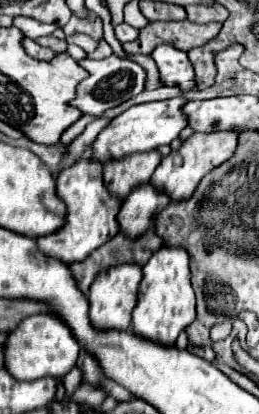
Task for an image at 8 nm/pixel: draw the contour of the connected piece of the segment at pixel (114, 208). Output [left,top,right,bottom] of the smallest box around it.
[36,159,122,265]

